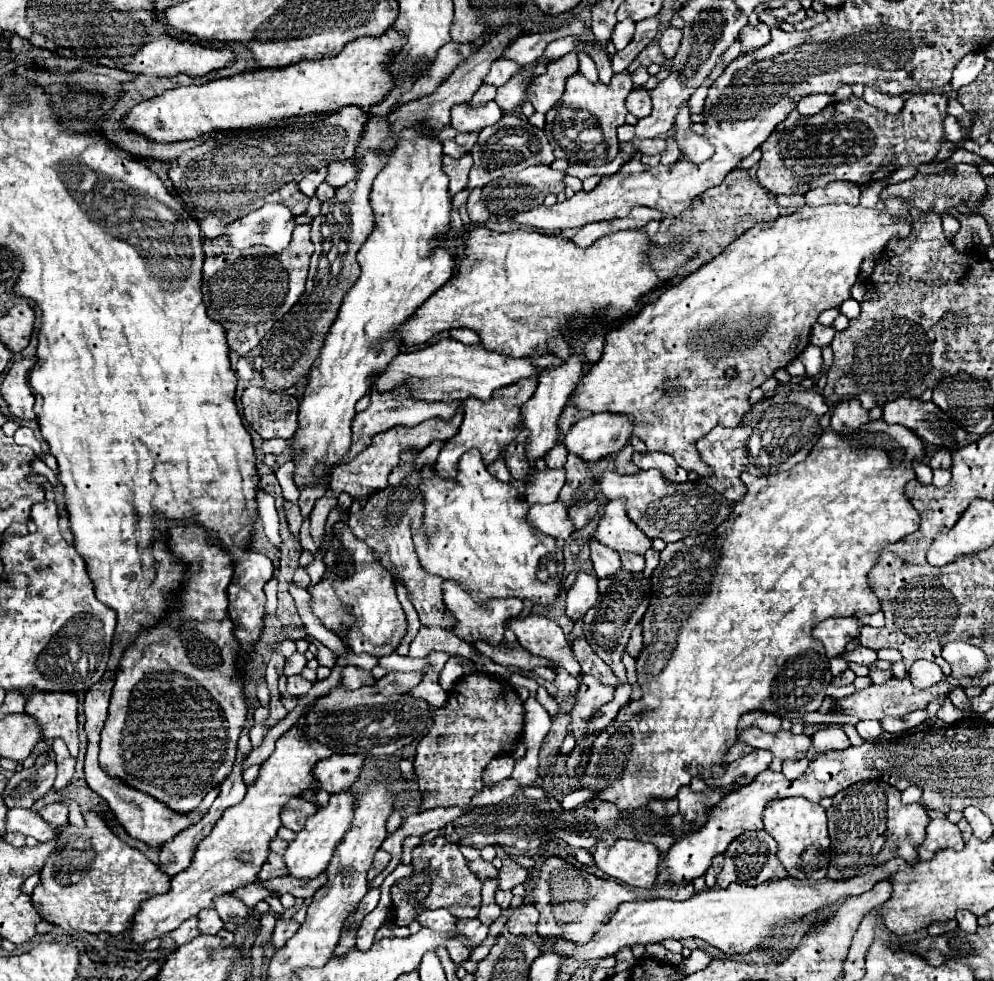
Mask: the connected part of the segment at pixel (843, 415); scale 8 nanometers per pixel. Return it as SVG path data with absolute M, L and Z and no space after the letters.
M857 399L839 403L831 415L831 427L841 435L851 435L867 421L869 421L869 413L861 407Z

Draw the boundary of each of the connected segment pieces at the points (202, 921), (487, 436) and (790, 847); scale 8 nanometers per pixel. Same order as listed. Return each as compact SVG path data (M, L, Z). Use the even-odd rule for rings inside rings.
M203 909L203 911L199 911L197 917L199 917L199 931L203 935L207 935L207 933L217 935L217 931L223 927L223 921L215 909Z
M523 379L523 383L515 383L511 387L503 387L503 391L495 391L493 399L487 401L487 403L483 403L479 399L471 399L471 397L465 399L463 401L463 423L461 423L461 429L441 449L441 453L437 457L437 463L435 463L435 473L441 479L455 479L457 463L459 463L461 455L465 451L473 449L473 447L481 451L483 463L491 465L499 457L499 453L503 449L503 443L511 443L511 439L515 439L517 425L521 425L521 405L531 399L535 389L537 389L537 381L535 379Z
M803 797L773 799L765 809L765 831L777 841L777 857L795 879L823 879L829 867L829 833L827 815L819 803Z

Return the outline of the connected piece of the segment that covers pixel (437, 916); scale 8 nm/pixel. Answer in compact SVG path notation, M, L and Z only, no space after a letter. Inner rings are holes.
M419 909L421 915L417 915L417 921L433 931L453 931L456 932L457 919L447 913L445 909Z

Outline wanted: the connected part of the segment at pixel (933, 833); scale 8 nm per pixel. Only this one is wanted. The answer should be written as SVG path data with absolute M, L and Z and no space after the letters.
M933 819L927 825L927 837L925 837L923 845L919 847L919 853L923 859L927 859L941 849L951 848L960 851L964 846L962 834L955 823L951 823L947 819Z

